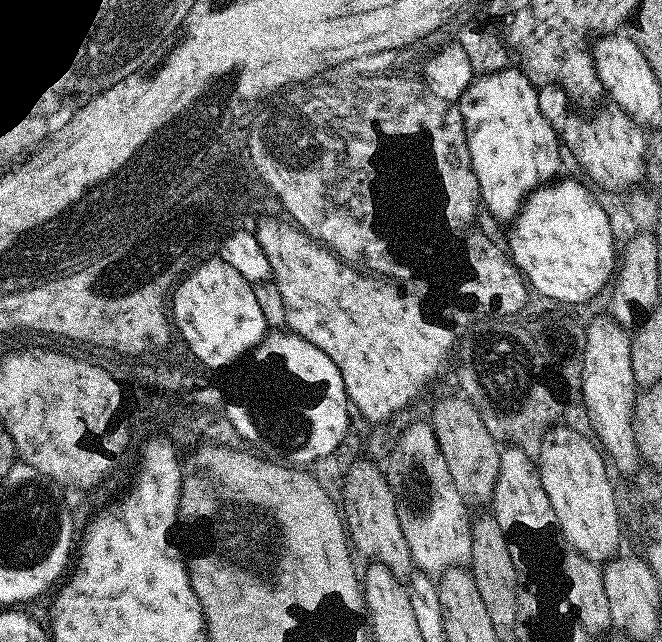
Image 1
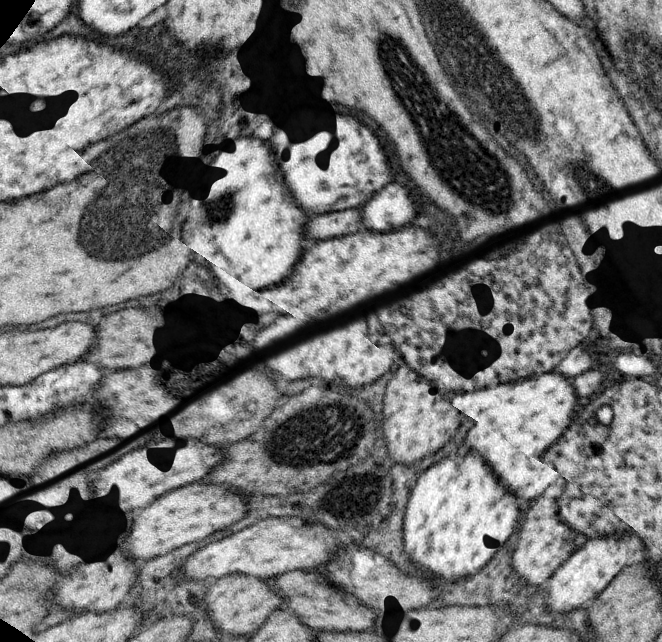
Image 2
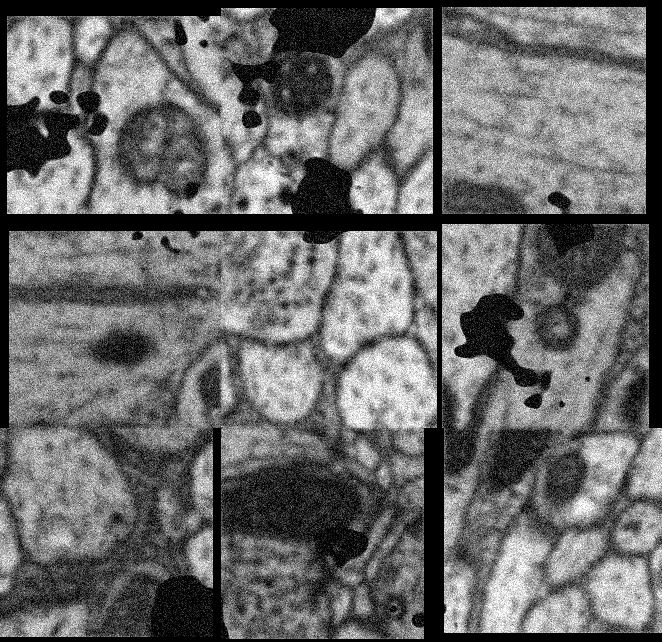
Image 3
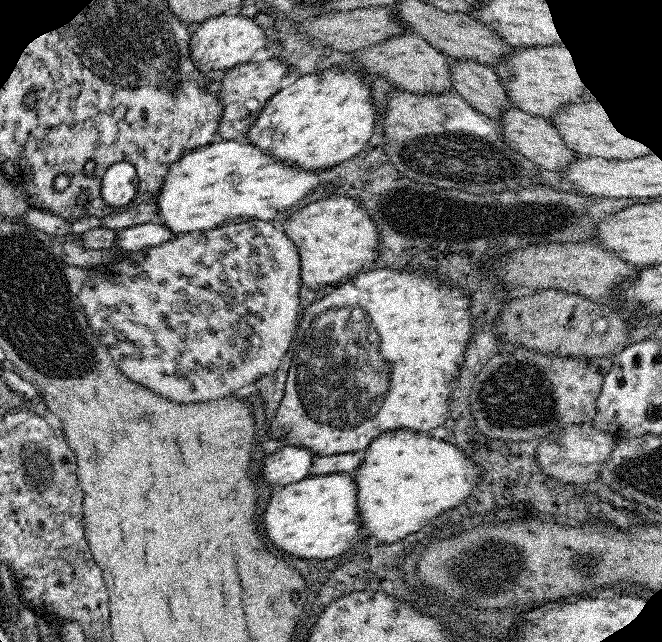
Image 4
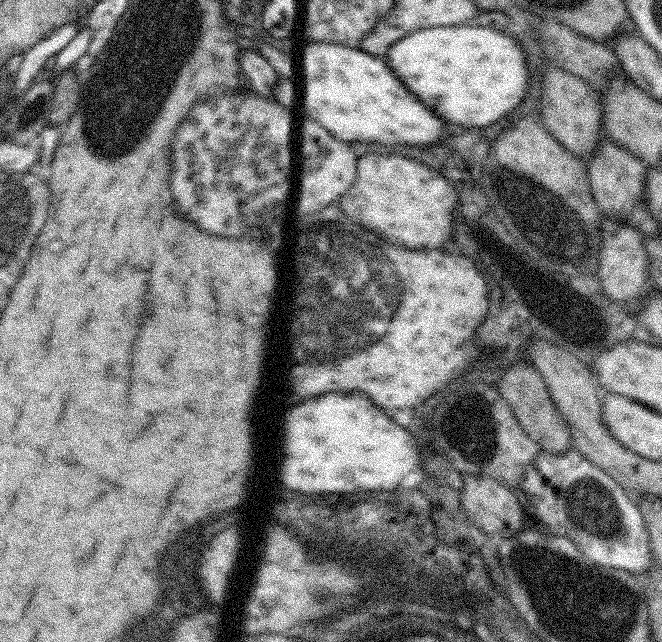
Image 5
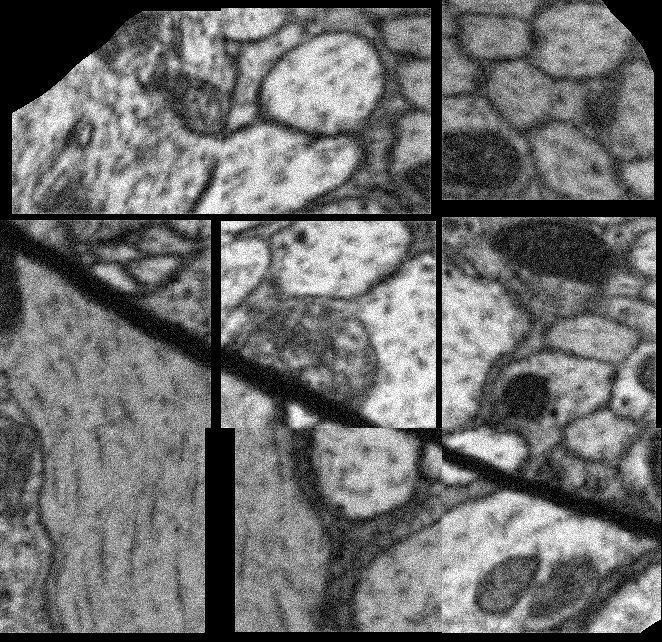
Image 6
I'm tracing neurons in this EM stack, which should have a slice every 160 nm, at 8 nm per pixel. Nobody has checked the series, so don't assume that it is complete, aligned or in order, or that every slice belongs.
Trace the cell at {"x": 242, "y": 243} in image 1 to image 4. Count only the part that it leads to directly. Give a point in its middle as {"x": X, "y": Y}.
{"x": 285, "y": 467}

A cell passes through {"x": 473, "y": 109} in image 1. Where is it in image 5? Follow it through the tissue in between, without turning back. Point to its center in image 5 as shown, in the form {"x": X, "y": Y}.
{"x": 355, "y": 97}

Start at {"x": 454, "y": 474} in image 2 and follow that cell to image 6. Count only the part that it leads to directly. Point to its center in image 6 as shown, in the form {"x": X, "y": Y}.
{"x": 331, "y": 83}

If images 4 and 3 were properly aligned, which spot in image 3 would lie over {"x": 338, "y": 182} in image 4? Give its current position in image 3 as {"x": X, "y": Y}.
{"x": 330, "y": 420}

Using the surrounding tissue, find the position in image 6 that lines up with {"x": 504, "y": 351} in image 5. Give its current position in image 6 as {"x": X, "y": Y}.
{"x": 500, "y": 308}

